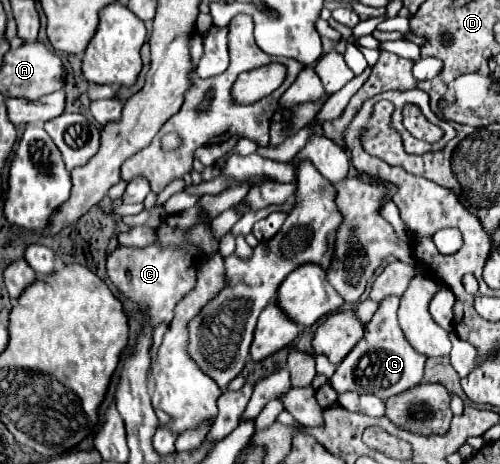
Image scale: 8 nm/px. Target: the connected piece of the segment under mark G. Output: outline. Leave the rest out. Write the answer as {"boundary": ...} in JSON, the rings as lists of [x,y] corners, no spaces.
{"boundary":[[[389,296],[381,300],[381,306],[373,314],[373,318],[365,324],[363,340],[349,352],[349,356],[337,366],[335,374],[331,376],[331,386],[337,390],[337,394],[345,390],[355,390],[363,394],[379,396],[381,400],[401,394],[413,386],[417,386],[423,378],[425,370],[425,356],[411,348],[411,344],[405,340],[399,324],[397,324],[397,306],[399,298]]]}

